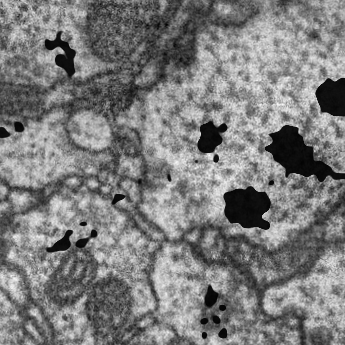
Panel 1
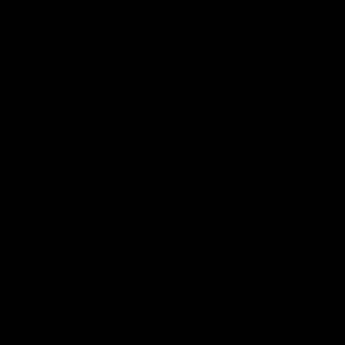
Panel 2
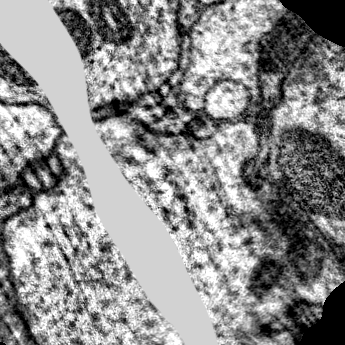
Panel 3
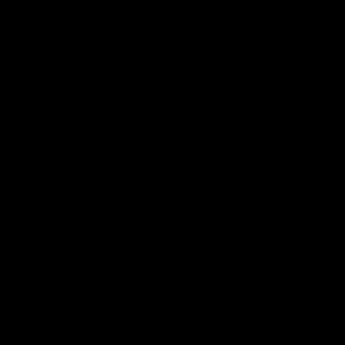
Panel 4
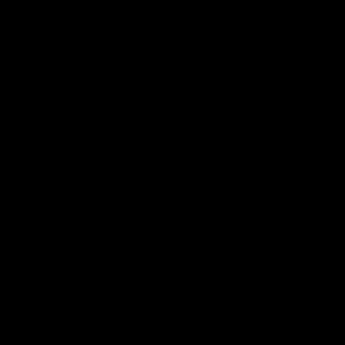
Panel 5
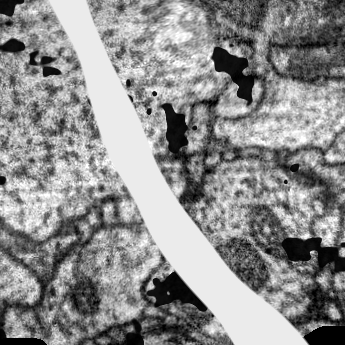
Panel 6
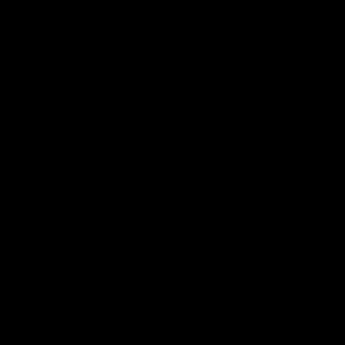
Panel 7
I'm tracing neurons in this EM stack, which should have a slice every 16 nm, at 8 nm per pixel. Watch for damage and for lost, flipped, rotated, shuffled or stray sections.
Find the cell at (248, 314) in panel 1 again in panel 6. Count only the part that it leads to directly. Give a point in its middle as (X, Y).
(92, 287)

